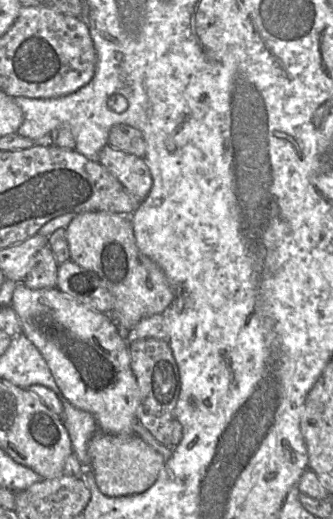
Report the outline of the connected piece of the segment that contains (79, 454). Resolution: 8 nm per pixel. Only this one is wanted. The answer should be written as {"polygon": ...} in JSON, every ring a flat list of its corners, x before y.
{"polygon":[[51,388,51,390,56,393,63,405,61,419,71,439,72,454,82,465,89,465,88,443,98,431,95,418,86,411,82,412,74,409,60,392,57,392,54,388]]}

